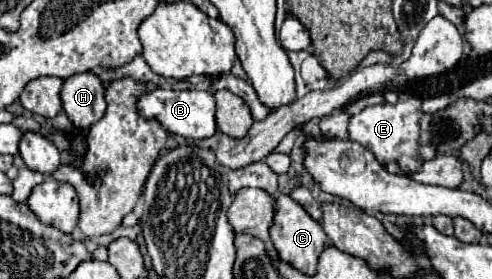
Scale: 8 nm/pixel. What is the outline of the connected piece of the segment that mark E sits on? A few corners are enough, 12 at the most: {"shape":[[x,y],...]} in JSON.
{"shape":[[420,98],[368,106],[350,118],[350,140],[380,164],[420,168]]}

